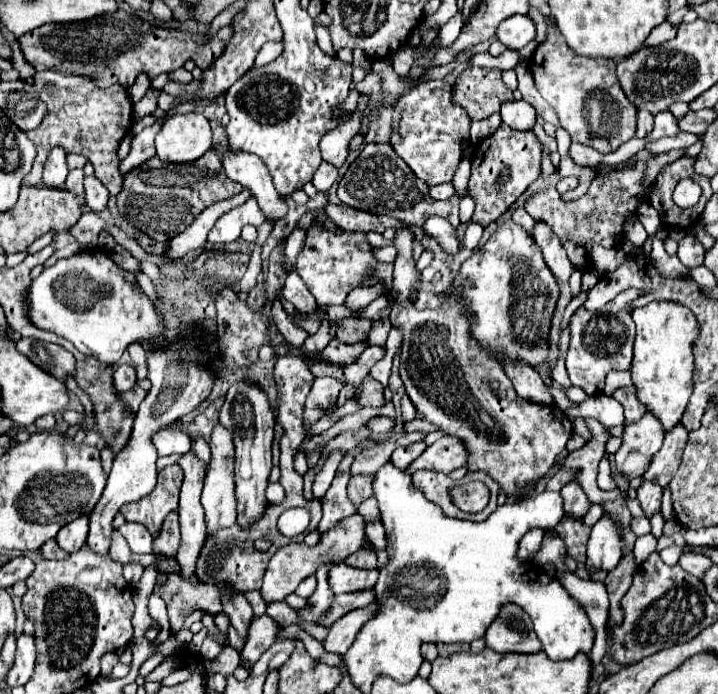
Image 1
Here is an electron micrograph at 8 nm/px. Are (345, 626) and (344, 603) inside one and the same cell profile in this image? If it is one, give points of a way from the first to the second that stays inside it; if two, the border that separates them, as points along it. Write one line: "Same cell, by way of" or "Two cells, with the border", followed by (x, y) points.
Two cells, with the border (330, 628), (346, 613), (360, 607), (365, 607), (376, 600)

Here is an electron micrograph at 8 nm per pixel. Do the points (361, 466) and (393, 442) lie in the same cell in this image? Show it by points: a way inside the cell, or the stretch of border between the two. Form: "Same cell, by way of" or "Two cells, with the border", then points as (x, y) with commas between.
Same cell, by way of (378, 459)

